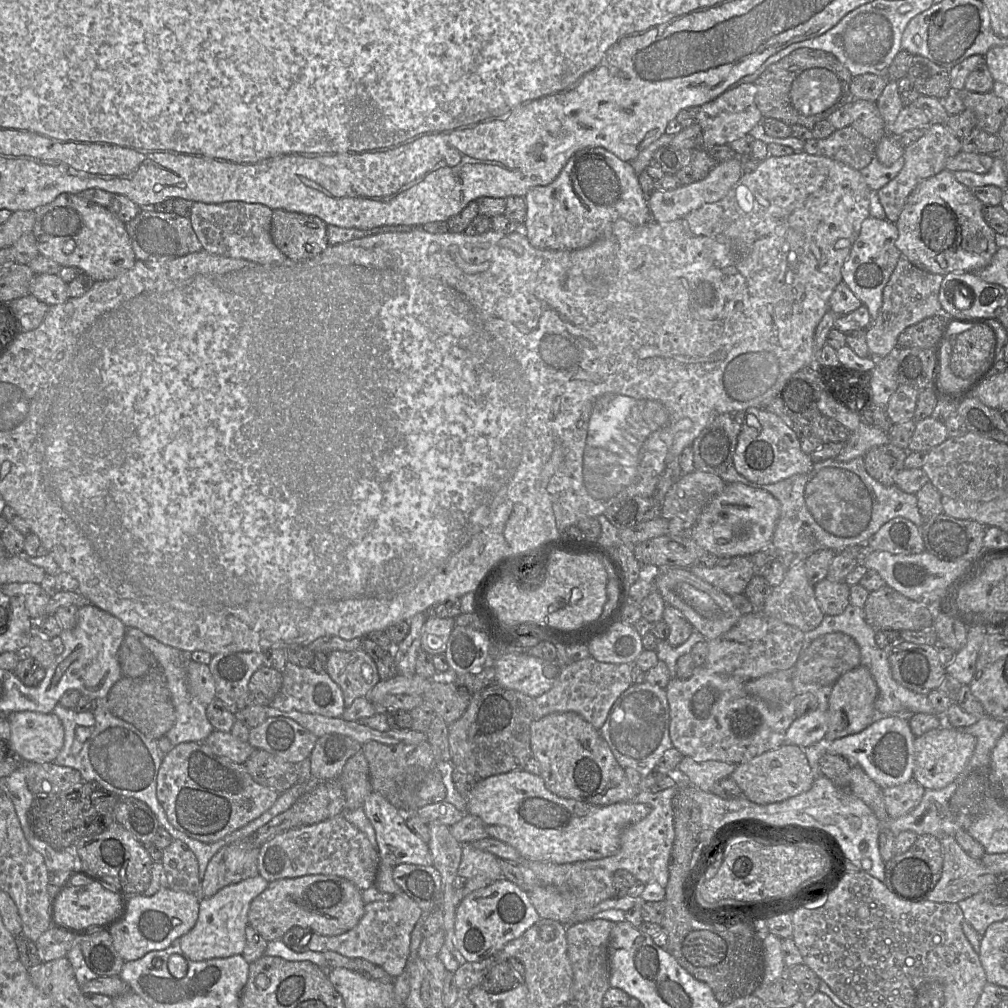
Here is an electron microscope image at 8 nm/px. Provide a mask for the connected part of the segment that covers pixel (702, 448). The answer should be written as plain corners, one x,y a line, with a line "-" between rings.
727,412
715,417
692,444
695,469
718,476
734,465
733,456
743,413

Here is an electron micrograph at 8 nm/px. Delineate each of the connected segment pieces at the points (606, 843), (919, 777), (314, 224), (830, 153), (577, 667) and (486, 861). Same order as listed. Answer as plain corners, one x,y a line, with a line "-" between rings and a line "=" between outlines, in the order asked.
514,770
478,780
466,798
466,814
475,815
482,820
488,837
512,846
525,859
554,864
598,860
616,854
622,832
642,820
650,811
650,806
633,801
596,806
560,798
546,788
540,775
524,770
=
950,726
932,729
914,740
915,763
913,780
925,789
939,790
952,783
964,770
976,747
976,738
=
277,209
272,214
271,237
291,262
310,260
329,246
327,225
317,216
=
849,125
835,130
827,138
806,140
803,151
831,158
860,171
874,158
876,145
=
592,656
561,667
553,687
534,699
533,720
548,714
576,712
600,730
618,697
632,685
631,665
612,664
595,660
=
471,843
461,844
462,855
457,875
470,879
476,875
484,875
491,882
501,876
500,859
495,855
475,848

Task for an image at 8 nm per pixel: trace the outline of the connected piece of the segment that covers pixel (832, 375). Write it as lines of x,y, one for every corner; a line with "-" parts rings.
841,363
819,368
824,392
845,408
861,413
871,400
871,374

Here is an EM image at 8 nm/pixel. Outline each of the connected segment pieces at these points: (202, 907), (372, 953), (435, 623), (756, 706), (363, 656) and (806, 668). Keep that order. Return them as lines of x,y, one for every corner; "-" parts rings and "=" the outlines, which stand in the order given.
261,875
230,884
215,895
202,898
199,902
199,915
194,927
179,938
183,956
192,961
213,958
228,958
241,955
246,944
245,929
248,926
248,912
252,900
261,894
270,882
=
405,892
394,895
388,901
374,901
365,904
364,915
349,931
336,936
323,936
316,932
304,941
305,951
334,951
351,959
361,958
384,969
393,979
406,966
411,933
422,914
420,906
=
426,618
422,628
421,650
431,656
445,654
446,644
454,627
455,618
=
704,665
696,666
688,679
671,678
665,690
670,715
669,735
673,747
683,756
689,756
697,762
713,760
737,765
783,745
785,733
796,719
792,700
782,707
771,708
762,699
747,694
745,682
714,673
=
361,648
353,651
333,651
328,654
326,673
340,687
345,708
359,697
366,697
380,681
376,662
=
833,632
822,635
811,642
805,651
801,651
794,666
795,676
804,683
819,685
833,685
843,674
861,664
860,649
856,641
842,632

